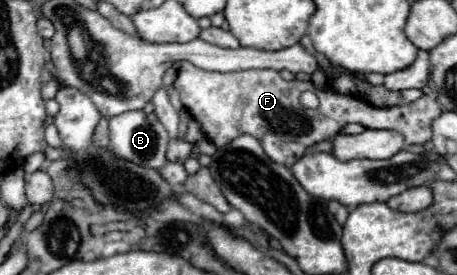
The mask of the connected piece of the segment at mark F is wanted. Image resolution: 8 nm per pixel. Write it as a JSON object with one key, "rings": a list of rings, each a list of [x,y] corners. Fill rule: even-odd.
{"rings":[[[181,62],[175,84],[183,106],[199,122],[205,136],[223,148],[229,140],[251,134],[257,138],[265,154],[287,168],[293,166],[313,144],[333,138],[345,124],[361,124],[365,128],[387,128],[397,130],[405,136],[407,144],[427,144],[431,140],[431,122],[441,116],[441,108],[433,94],[425,94],[419,100],[405,106],[377,108],[357,96],[339,96],[315,88],[313,82],[293,80],[287,82],[277,70],[241,70],[241,72],[209,72],[193,66],[191,62]],[[303,90],[313,90],[321,106],[317,110],[305,110],[299,102]]]}

